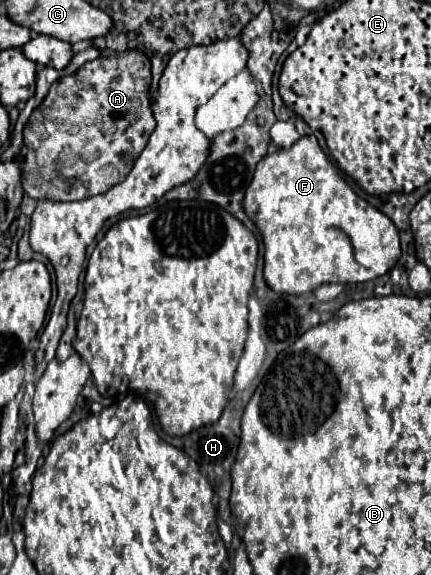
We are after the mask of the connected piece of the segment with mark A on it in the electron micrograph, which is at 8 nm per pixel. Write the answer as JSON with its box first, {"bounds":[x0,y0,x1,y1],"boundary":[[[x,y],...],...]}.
{"bounds":[21,49,155,201],"boundary":[[[139,49],[123,51],[117,55],[101,55],[95,61],[81,65],[73,75],[55,81],[43,99],[43,103],[31,113],[29,123],[23,129],[23,167],[21,185],[33,199],[49,201],[81,201],[91,195],[109,191],[115,183],[121,183],[131,171],[135,159],[147,145],[155,119],[151,115],[149,101],[151,63]]]}

